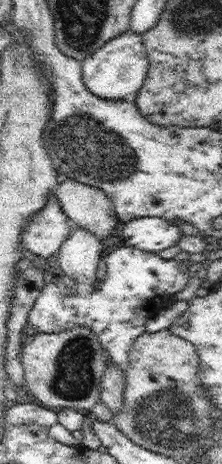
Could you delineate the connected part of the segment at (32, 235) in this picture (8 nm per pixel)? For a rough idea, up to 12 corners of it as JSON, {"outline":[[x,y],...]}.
{"outline":[[58,199],[29,218],[23,248],[48,260],[73,225]]}

